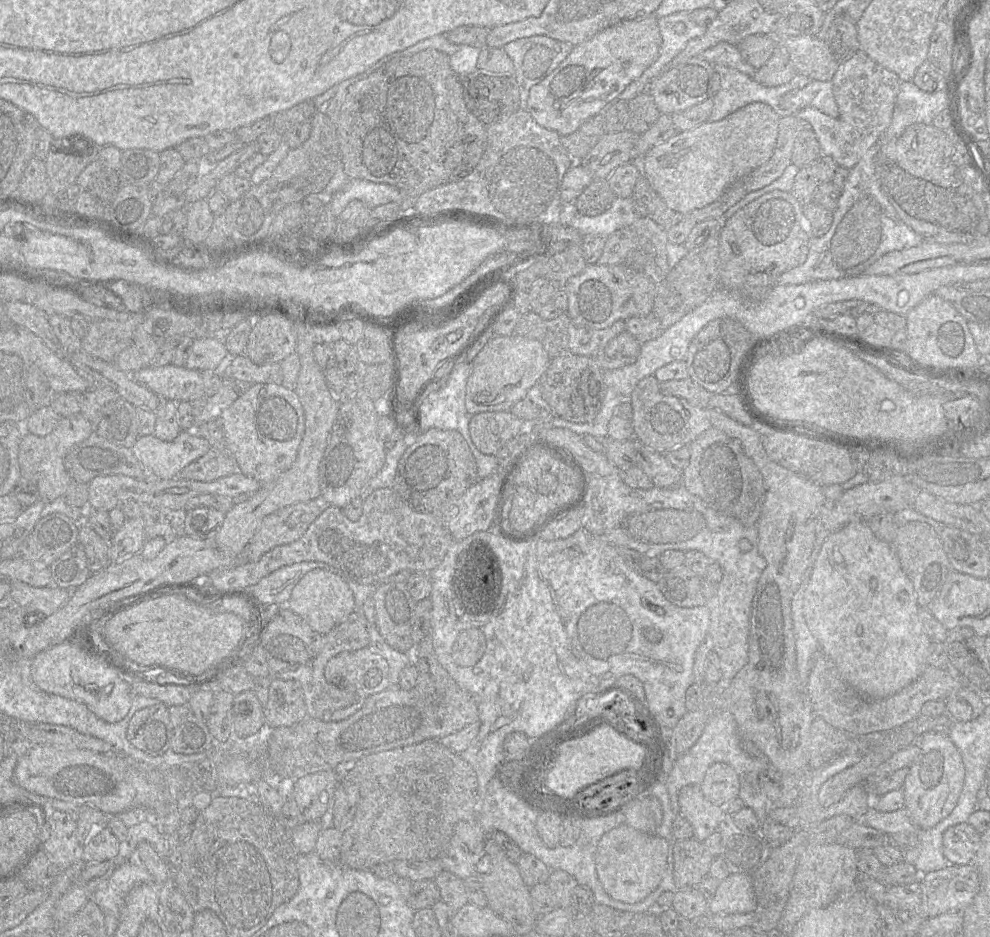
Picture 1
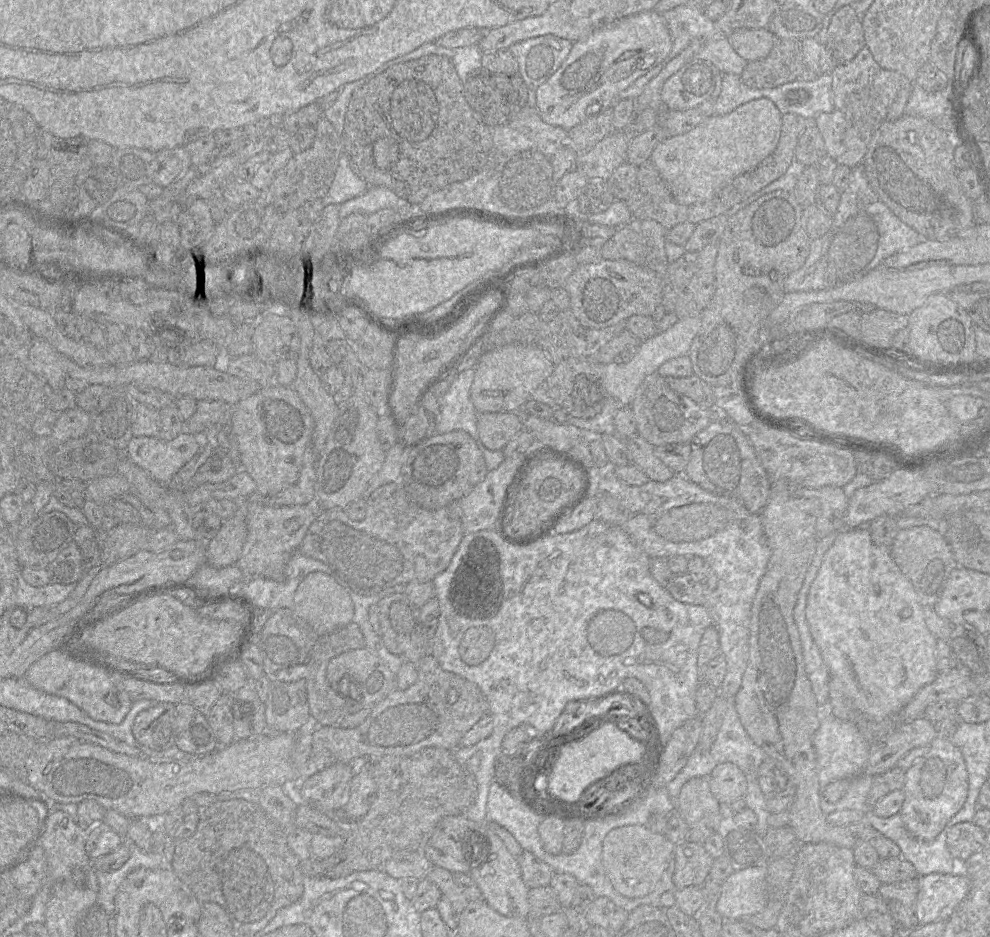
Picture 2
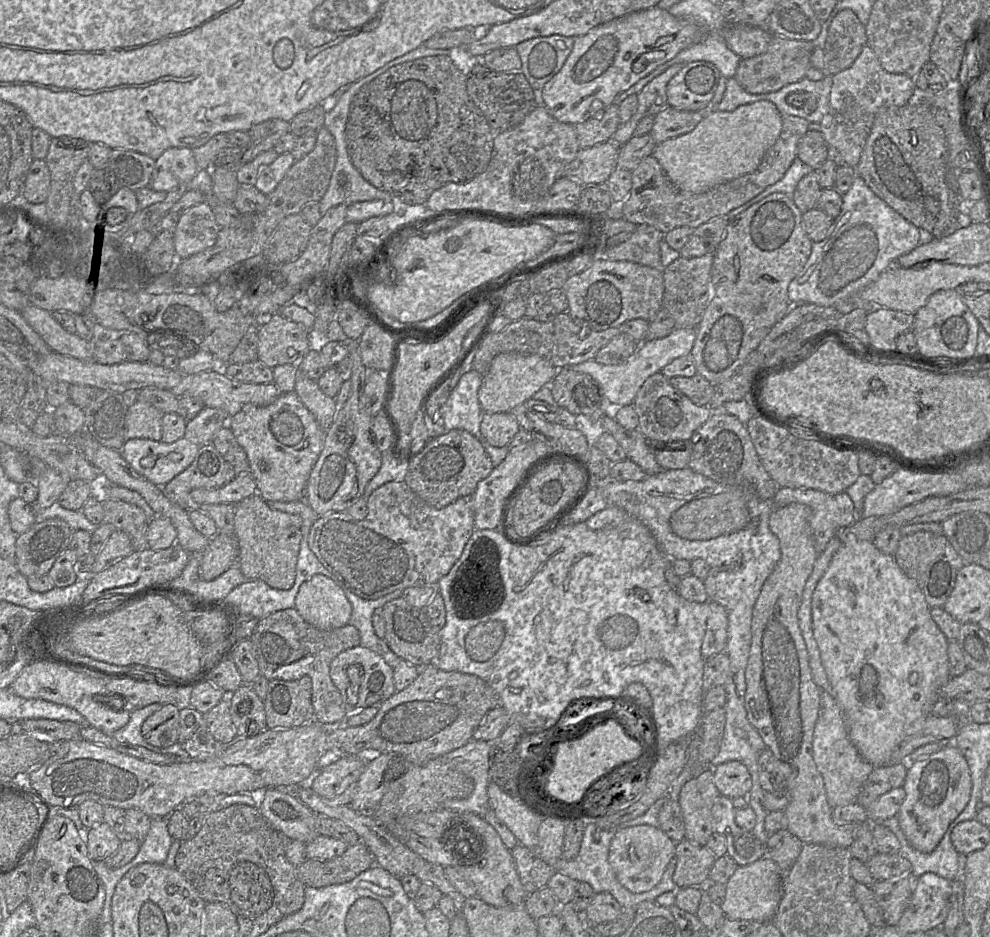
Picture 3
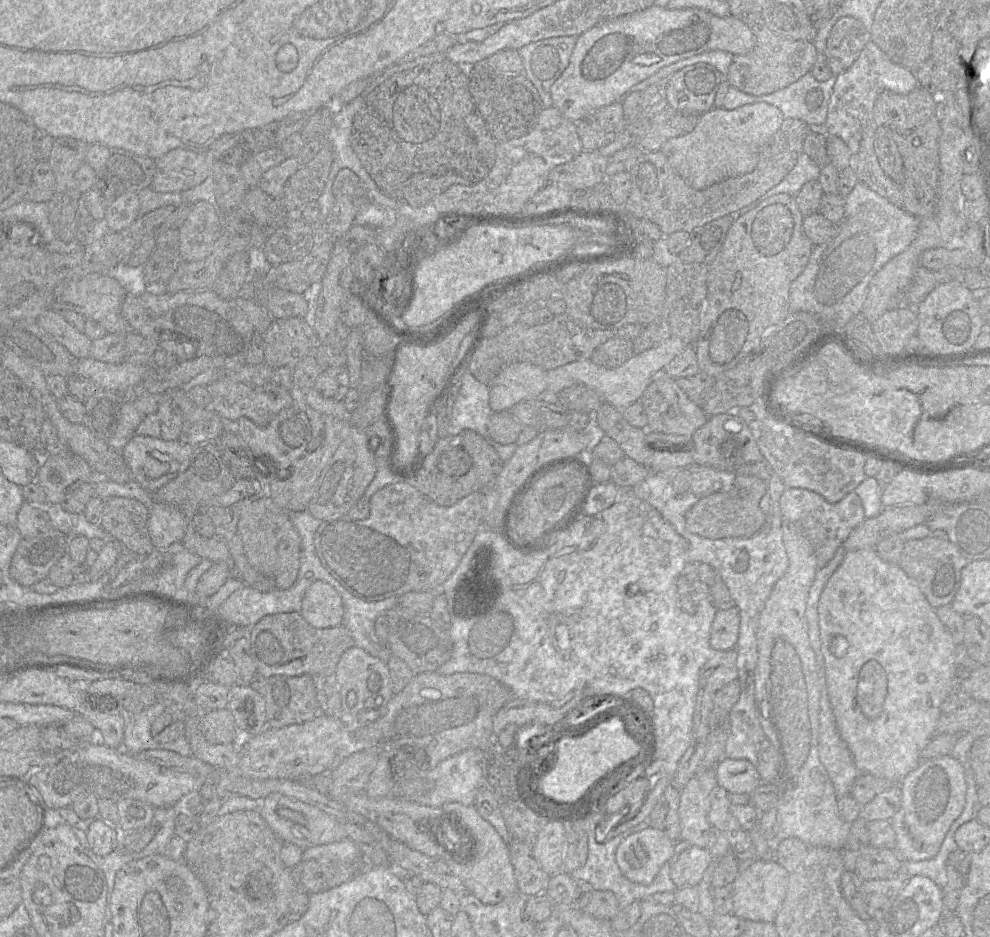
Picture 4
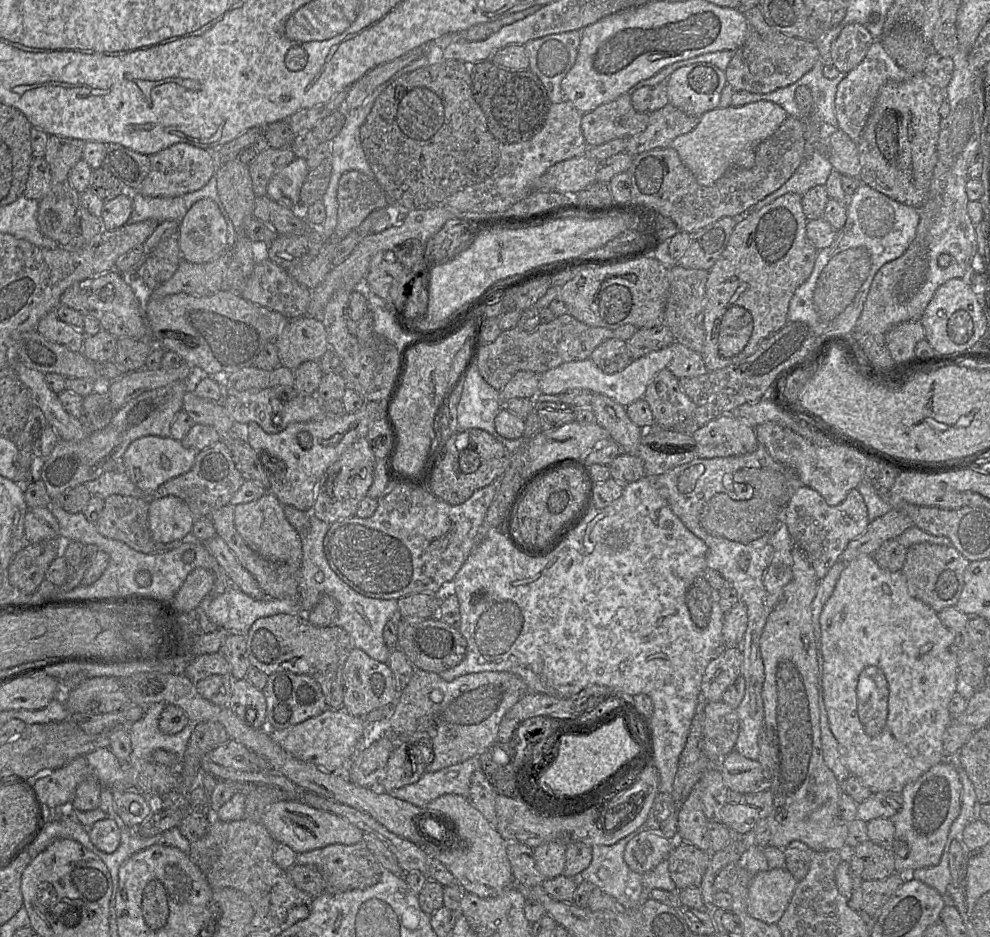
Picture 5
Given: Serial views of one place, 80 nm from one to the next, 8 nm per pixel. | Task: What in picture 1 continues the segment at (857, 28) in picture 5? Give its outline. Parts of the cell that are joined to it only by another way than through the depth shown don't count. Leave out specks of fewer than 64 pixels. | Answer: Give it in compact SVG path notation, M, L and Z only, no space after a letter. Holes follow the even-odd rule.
M847 14L838 16L829 27L824 41L839 63L846 61L859 49L856 22Z

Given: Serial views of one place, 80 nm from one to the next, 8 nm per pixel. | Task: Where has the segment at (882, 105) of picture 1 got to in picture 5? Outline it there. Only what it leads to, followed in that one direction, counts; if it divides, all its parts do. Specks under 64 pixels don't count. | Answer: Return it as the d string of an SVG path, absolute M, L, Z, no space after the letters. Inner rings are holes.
M874 40L864 59L849 71L837 86L834 101L837 128L858 144L879 89L887 82L904 82L912 75L915 74L908 73L895 63L883 48L880 40Z

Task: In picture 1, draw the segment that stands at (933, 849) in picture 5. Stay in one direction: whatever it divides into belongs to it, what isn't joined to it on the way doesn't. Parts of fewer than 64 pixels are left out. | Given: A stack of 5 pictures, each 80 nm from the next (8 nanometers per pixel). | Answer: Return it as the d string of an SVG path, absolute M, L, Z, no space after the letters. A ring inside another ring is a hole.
M927 732L916 741L921 752L909 767L904 781L904 808L914 825L920 829L931 829L956 807L964 787L965 766L948 735Z

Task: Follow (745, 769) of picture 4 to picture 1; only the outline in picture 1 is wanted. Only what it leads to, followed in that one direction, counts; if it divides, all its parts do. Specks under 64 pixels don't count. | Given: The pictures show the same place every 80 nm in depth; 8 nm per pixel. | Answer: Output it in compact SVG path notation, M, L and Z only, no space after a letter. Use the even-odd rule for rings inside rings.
M715 763L707 770L700 788L707 800L722 808L739 797L739 776L729 764Z

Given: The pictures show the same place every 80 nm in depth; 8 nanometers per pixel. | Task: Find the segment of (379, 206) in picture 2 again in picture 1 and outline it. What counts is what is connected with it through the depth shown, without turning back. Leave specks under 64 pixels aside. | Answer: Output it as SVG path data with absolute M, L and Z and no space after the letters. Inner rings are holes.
M350 179L341 190L330 198L326 198L325 203L328 204L332 214L337 218L352 200L362 201L373 209L389 202L400 204L402 198L402 192L393 185Z

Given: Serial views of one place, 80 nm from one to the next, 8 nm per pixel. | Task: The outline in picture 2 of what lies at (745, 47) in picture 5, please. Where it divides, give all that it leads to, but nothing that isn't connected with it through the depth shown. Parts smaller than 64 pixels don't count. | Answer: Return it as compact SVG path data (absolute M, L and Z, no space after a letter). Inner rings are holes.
M776 39L768 56L747 62L740 75L751 88L775 88L797 80L806 70L801 51L801 40Z

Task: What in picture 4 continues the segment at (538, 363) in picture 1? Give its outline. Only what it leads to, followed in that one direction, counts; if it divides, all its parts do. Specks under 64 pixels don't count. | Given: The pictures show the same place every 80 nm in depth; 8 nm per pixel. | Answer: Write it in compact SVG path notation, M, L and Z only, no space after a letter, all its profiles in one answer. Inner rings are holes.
M528 362L513 363L505 367L488 386L492 411L509 411L517 403L535 400L538 394L547 390L547 371Z

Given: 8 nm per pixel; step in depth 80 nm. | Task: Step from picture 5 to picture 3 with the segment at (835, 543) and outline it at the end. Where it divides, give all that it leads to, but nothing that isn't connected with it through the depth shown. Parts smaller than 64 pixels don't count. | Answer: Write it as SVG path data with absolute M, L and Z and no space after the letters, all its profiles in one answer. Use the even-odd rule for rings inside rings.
M781 487L773 498L774 508L791 503L802 503L810 507L810 529L817 555L824 551L828 542L845 527L853 524L860 517L850 496L845 492L837 494L826 493L812 488Z

